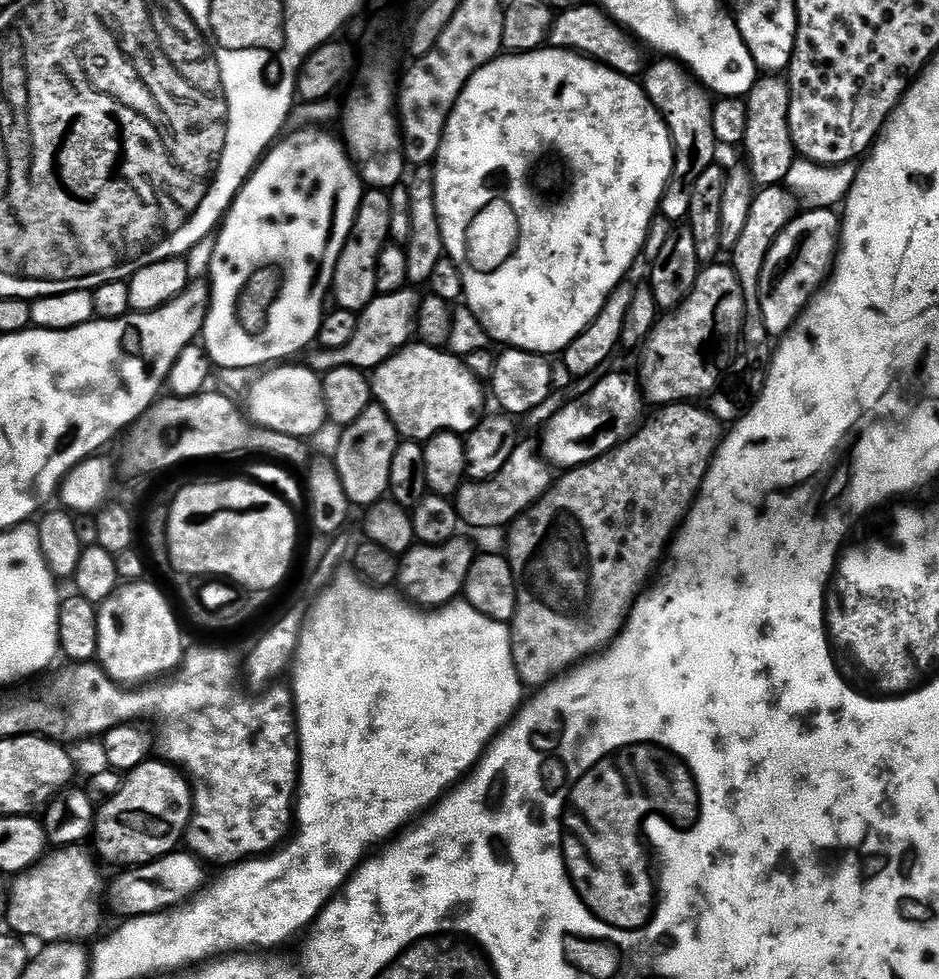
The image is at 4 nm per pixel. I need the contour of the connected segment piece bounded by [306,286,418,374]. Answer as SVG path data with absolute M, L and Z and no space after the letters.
M406 286L401 292L389 296L377 295L376 299L370 302L370 306L366 306L364 311L359 313L360 321L358 330L354 330L354 338L350 338L346 346L338 346L338 350L329 348L316 350L316 353L306 360L307 367L321 374L342 366L374 370L382 362L389 360L414 336L418 296L411 291L415 292L411 287Z

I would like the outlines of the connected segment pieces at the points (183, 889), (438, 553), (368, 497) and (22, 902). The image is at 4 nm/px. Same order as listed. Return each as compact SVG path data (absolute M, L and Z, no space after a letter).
M177 850L158 860L152 860L149 864L121 871L120 877L109 888L107 885L108 904L120 918L166 912L169 908L185 903L201 891L205 881L203 882L204 872L200 867L202 867L201 861L191 851Z
M457 538L438 546L420 544L403 553L398 584L399 587L404 587L403 595L411 603L435 610L453 603L463 593L466 574L470 574L470 566L478 555L478 549L464 539Z
M373 402L354 423L347 425L340 436L334 463L342 478L349 501L353 505L371 506L389 495L390 462L394 462L398 433L396 423L390 419L387 410Z
M70 844L67 848L53 847L34 866L11 877L8 924L17 937L33 936L45 945L60 941L88 942L99 930L100 912L92 903L99 892L101 895L102 884L100 888L97 861L89 849L88 852L80 844Z

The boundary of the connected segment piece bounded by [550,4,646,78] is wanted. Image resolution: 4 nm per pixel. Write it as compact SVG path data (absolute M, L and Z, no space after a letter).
M584 4L581 8L568 8L563 13L562 11L556 17L556 25L552 27L550 44L553 48L563 48L579 52L599 63L608 65L615 72L621 72L623 76L639 77L645 71L646 63L644 64L644 56L640 53L641 45L620 24L612 19L603 8Z

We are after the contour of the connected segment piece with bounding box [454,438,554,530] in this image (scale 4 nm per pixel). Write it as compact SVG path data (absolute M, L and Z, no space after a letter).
M528 438L510 454L510 462L485 480L468 480L456 491L454 503L461 521L472 528L507 529L525 510L545 496L554 483L554 472L538 451L538 444Z

